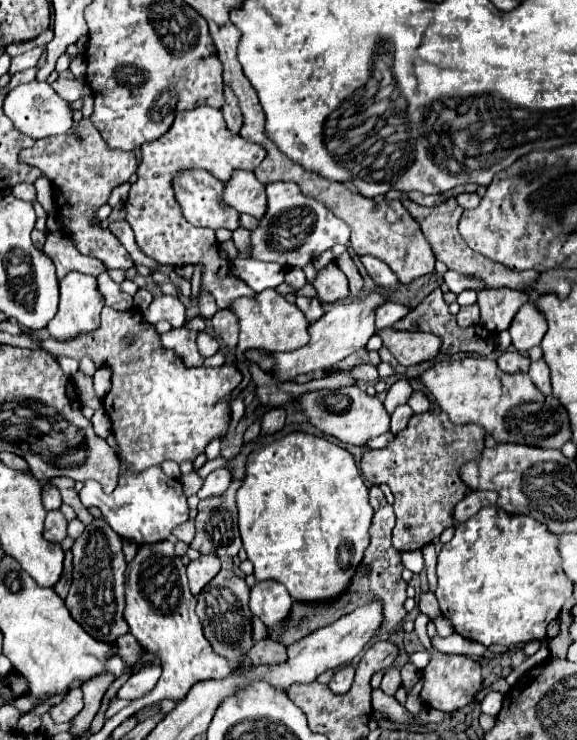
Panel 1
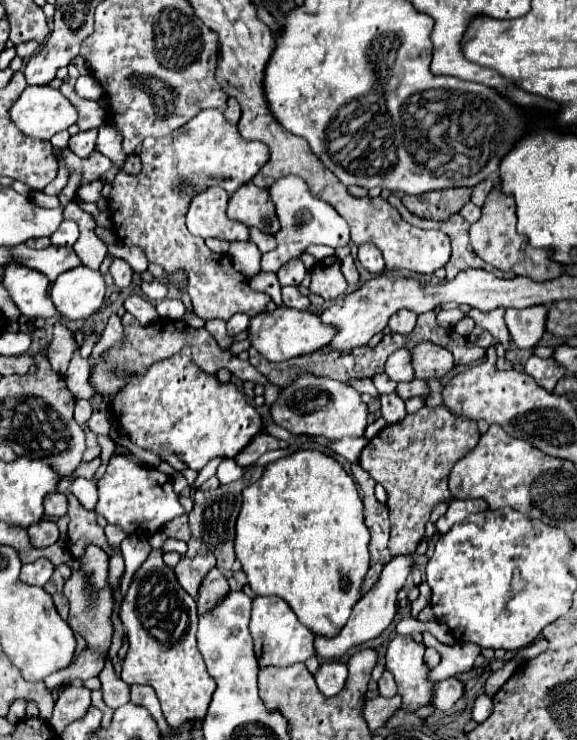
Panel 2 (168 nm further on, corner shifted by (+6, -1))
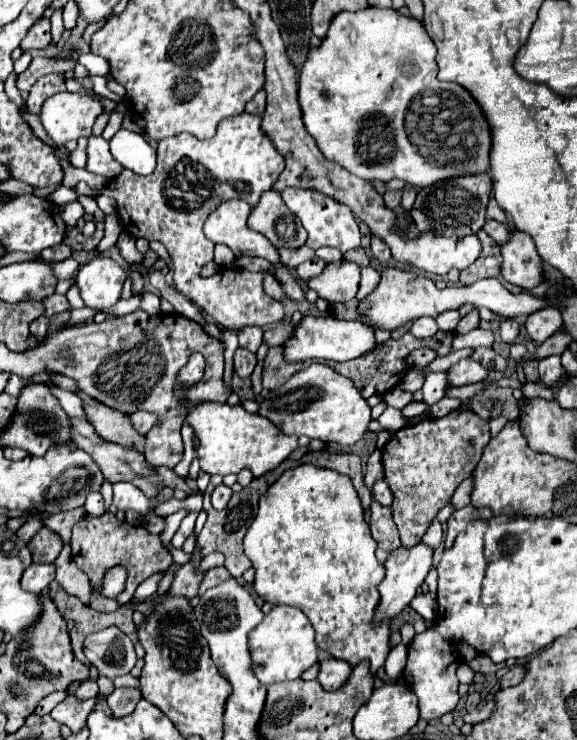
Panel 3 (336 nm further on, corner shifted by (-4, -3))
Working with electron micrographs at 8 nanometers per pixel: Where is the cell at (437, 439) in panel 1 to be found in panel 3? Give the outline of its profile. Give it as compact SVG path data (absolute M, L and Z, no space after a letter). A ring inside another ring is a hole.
M452 410L444 418L420 420L390 436L382 448L382 466L384 480L394 494L392 514L404 548L412 548L418 540L422 540L426 528L436 518L440 508L450 502L458 484L472 474L488 442L488 422L472 410Z

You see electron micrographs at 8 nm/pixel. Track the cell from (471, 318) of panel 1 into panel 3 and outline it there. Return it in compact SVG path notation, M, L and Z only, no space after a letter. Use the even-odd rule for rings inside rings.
M470 330L468 334L458 334L452 342L454 350L460 350L460 348L480 348L480 346L492 346L494 342L494 334L492 330Z

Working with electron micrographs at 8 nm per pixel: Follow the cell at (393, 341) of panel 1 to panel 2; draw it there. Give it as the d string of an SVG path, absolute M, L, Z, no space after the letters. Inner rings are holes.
M428 342L412 350L412 366L416 378L428 380L428 378L444 378L456 366L456 362L446 348Z

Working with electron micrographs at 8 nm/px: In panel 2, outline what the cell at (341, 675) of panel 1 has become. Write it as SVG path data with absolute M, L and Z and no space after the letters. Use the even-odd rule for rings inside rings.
M338 660L322 662L314 678L318 688L324 692L324 696L336 696L344 688L344 682L346 682L346 664Z

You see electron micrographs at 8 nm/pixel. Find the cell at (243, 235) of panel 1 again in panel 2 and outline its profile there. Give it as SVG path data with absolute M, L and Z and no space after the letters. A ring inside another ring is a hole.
M236 242L230 244L230 252L228 252L230 260L234 262L236 270L240 274L244 274L246 278L252 278L256 274L260 274L260 258L262 252L258 250L258 246L254 242Z

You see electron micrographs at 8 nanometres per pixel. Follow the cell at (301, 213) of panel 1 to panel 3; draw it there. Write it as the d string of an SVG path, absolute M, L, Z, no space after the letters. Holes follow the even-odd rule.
M286 188L282 192L282 200L284 204L300 218L302 226L308 232L308 240L306 246L316 250L322 246L332 246L338 248L340 252L346 252L350 248L358 248L360 246L360 230L358 230L358 222L354 220L354 214L348 206L332 200L330 196L324 196L316 190L304 190L304 188Z

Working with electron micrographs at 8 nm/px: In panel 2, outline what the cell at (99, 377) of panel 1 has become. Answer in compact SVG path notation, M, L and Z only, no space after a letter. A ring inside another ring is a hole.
M112 313L108 324L106 324L106 328L104 328L104 334L102 334L100 342L98 342L98 344L94 346L94 350L92 350L92 358L102 356L102 352L104 352L106 348L110 348L110 346L116 344L116 342L122 342L122 338L124 338L122 322L120 322L120 318L118 318L116 313Z

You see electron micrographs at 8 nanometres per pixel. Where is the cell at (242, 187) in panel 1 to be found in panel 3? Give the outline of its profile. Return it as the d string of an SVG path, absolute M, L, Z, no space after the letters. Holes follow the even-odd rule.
M274 190L260 196L248 216L248 226L264 234L276 248L300 248L306 242L304 226Z

